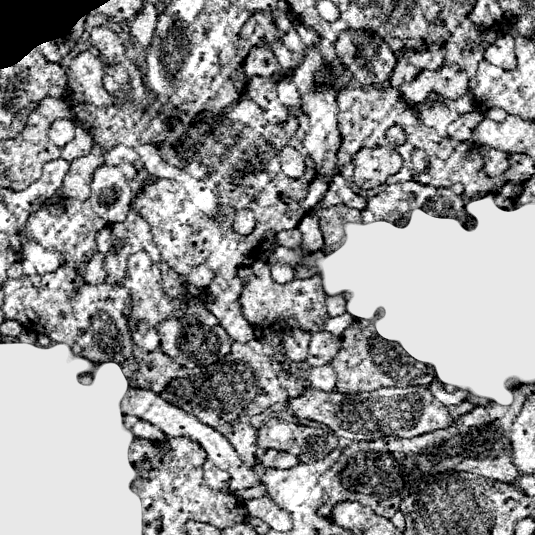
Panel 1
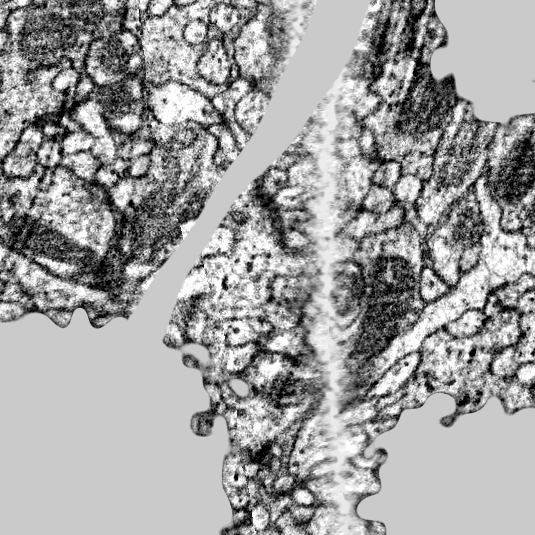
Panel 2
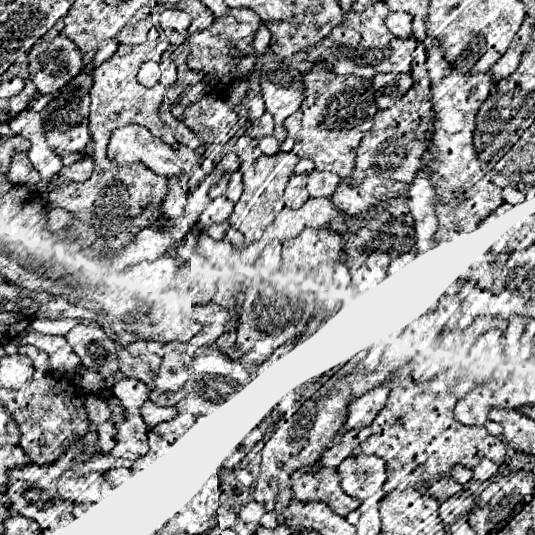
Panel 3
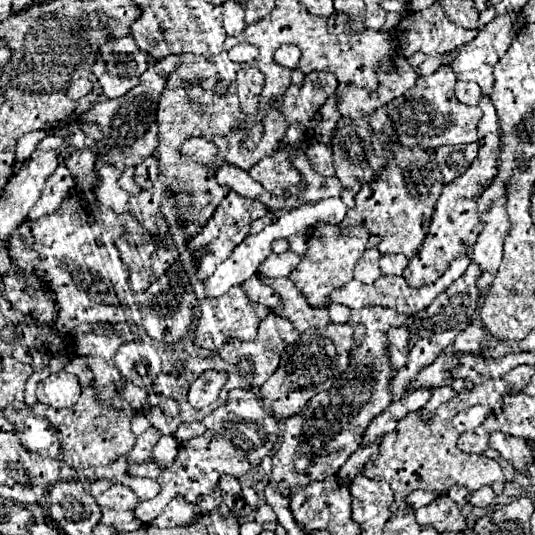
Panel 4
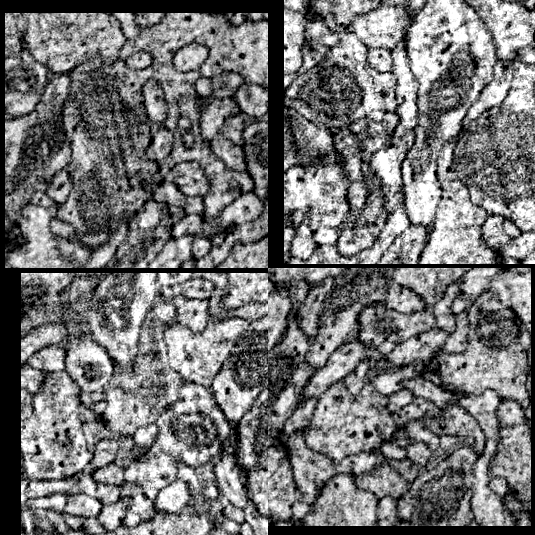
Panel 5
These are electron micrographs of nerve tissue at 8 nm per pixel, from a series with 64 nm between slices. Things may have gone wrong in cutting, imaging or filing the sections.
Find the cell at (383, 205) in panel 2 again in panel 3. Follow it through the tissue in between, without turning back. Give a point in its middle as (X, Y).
(296, 195)

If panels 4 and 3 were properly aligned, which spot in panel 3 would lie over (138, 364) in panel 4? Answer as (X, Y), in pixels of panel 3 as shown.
(93, 345)

